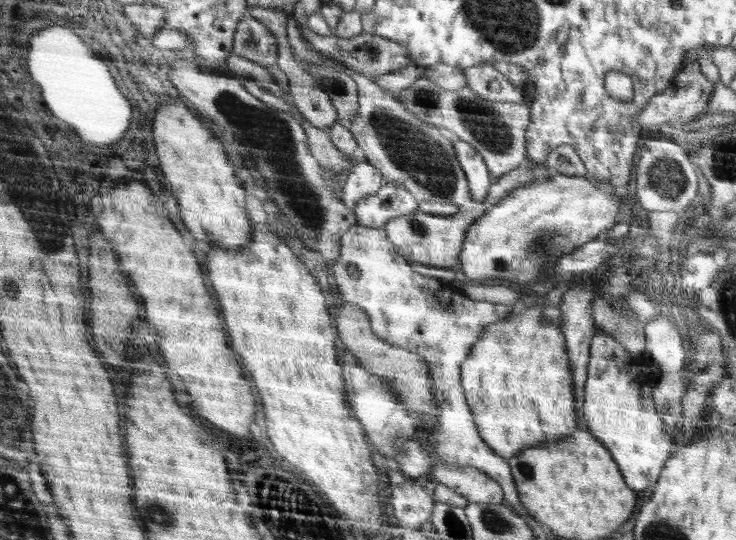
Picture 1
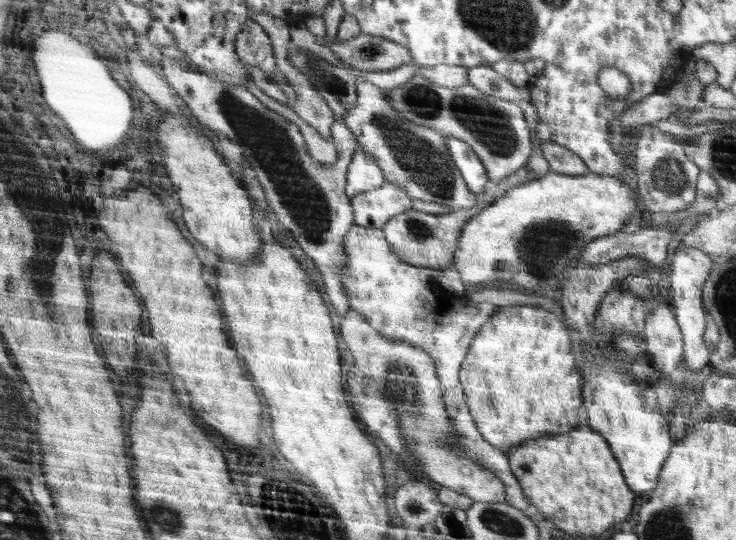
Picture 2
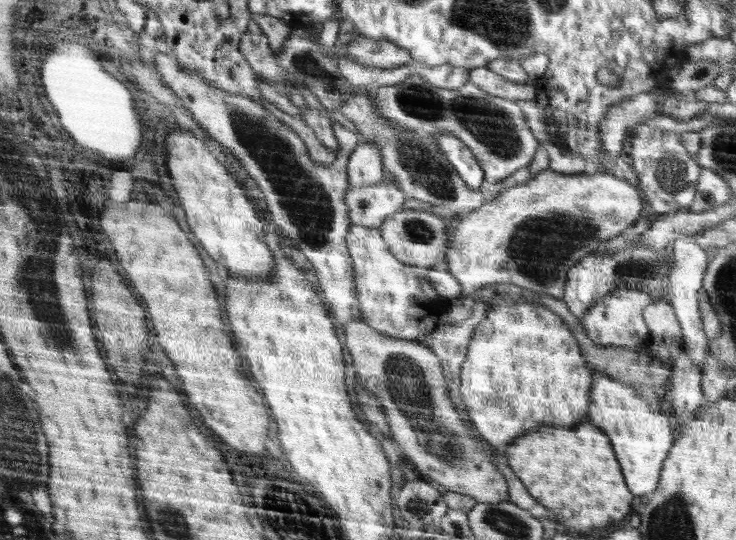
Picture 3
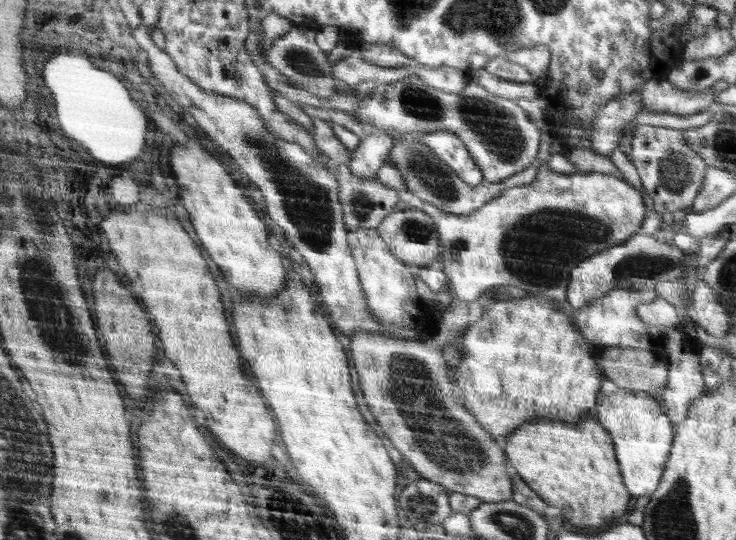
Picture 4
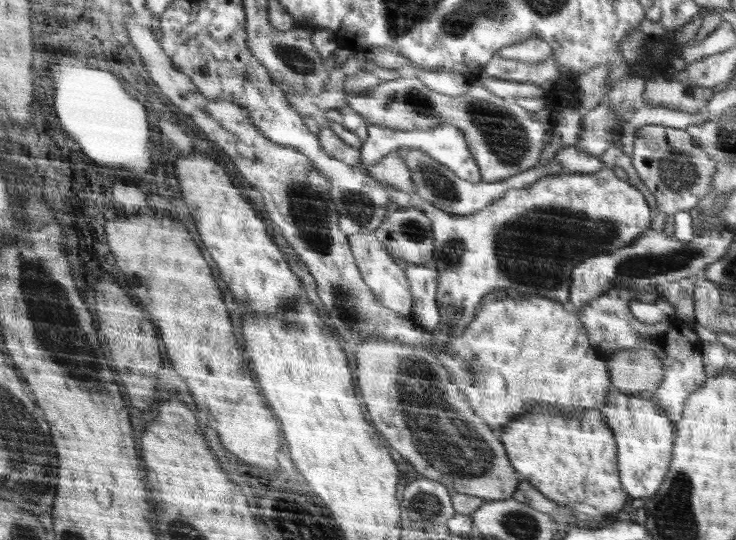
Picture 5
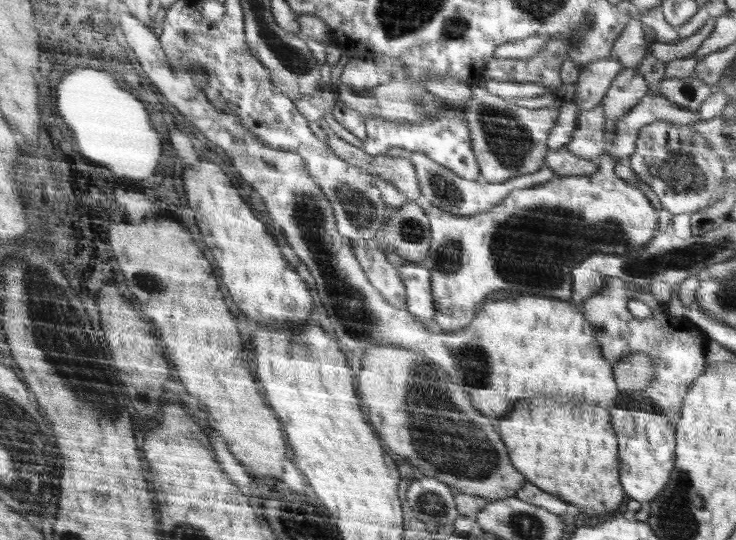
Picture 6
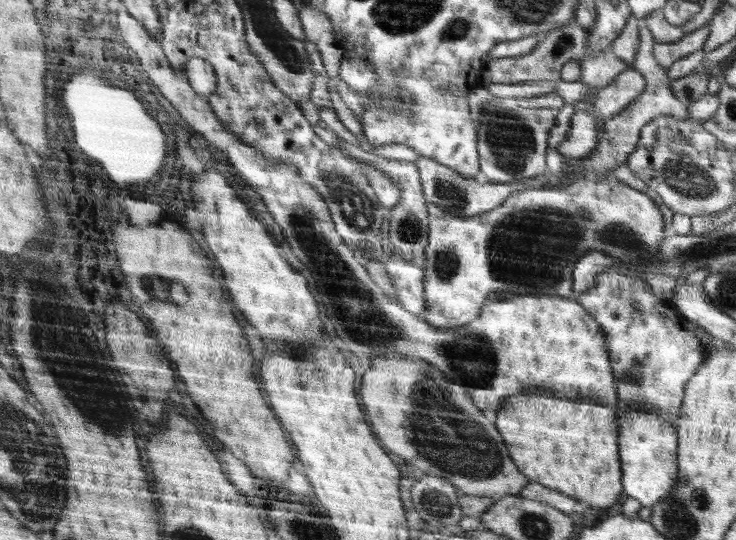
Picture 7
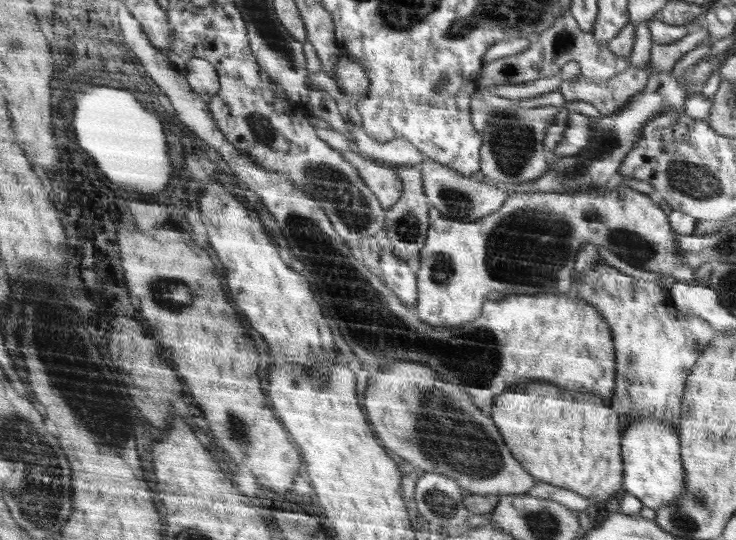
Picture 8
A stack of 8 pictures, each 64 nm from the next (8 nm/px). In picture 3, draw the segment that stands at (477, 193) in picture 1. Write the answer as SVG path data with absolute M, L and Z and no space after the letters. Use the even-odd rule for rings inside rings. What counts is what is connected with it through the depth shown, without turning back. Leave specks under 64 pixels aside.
M440 133L434 136L438 148L442 150L445 159L450 161L453 168L471 189L479 189L484 178L484 172L470 148L458 137L450 133Z

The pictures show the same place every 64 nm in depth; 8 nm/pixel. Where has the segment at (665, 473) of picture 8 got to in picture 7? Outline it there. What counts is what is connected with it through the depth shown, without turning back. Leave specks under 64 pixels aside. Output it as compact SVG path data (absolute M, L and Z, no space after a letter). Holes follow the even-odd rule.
M620 408L620 457L624 465L625 493L651 508L673 492L680 461L676 460L676 432L670 422L653 410Z

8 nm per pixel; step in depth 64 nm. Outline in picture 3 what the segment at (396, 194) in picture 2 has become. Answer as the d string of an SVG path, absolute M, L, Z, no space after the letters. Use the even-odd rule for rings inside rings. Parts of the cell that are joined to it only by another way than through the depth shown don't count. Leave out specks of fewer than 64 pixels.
M383 180L370 187L349 187L345 202L351 226L379 229L390 216L403 211L404 196L394 183Z

